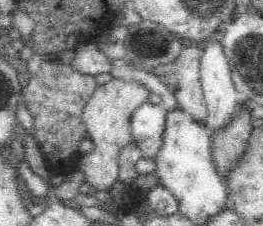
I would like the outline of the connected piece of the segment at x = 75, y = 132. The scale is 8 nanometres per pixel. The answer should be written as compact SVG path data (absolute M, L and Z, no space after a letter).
M36 52L27 59L27 67L31 77L23 88L21 100L34 119L33 131L39 151L51 176L72 173L72 167L79 165L82 156L78 152L80 143L87 136L86 126L82 122L83 109L90 94L94 93L97 79L74 71L60 58L45 57Z

